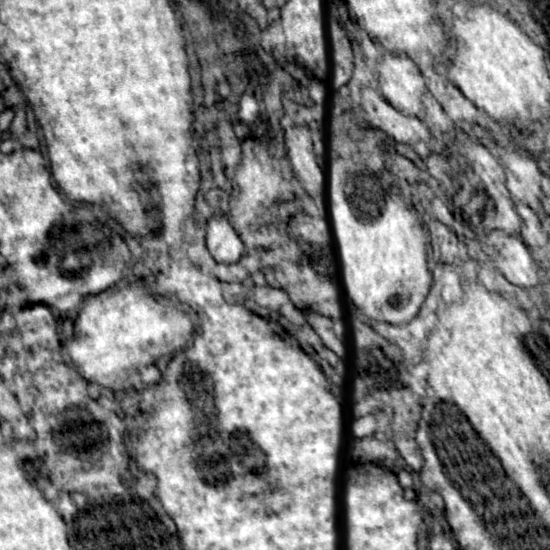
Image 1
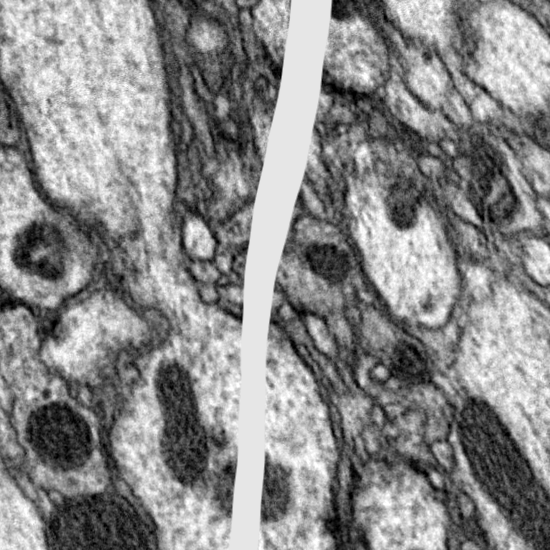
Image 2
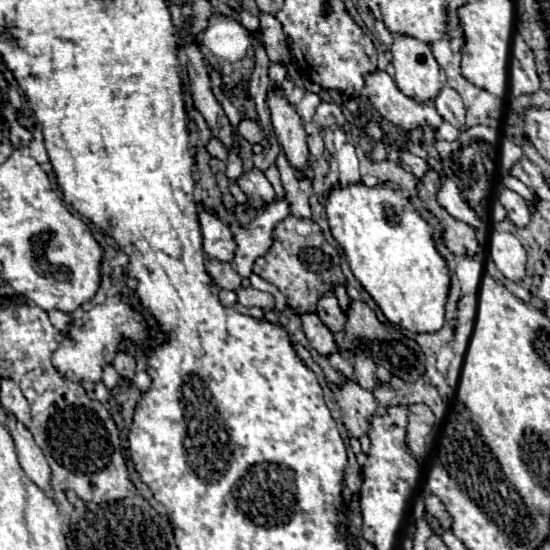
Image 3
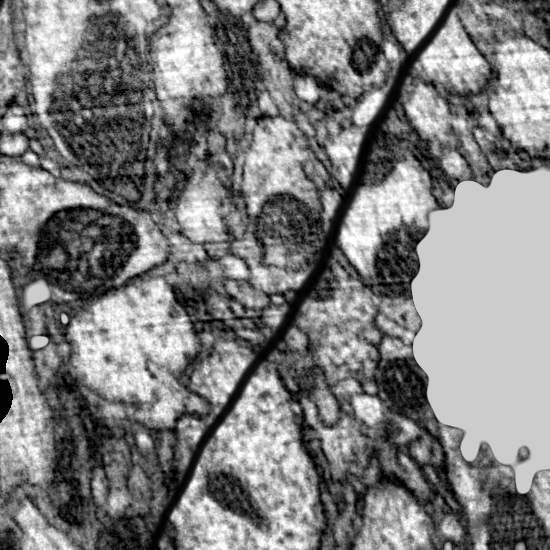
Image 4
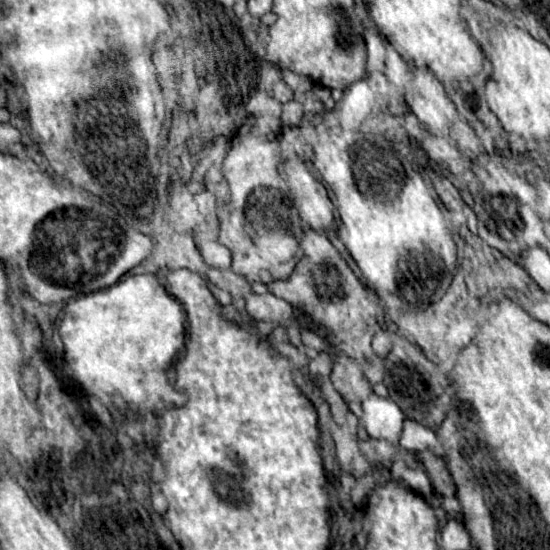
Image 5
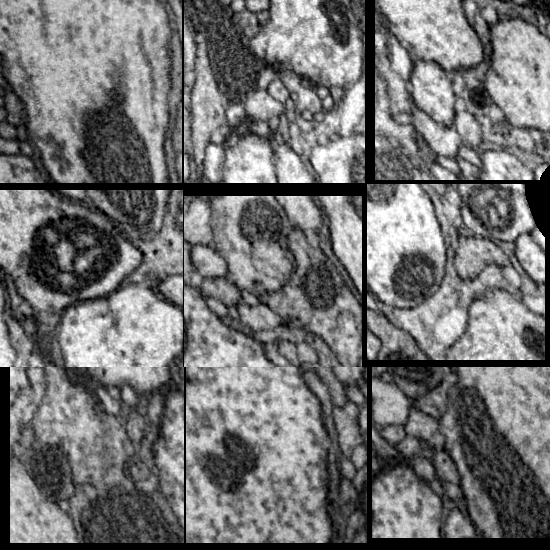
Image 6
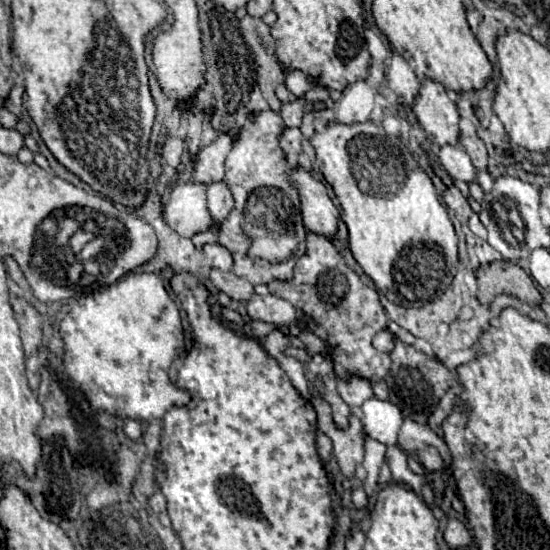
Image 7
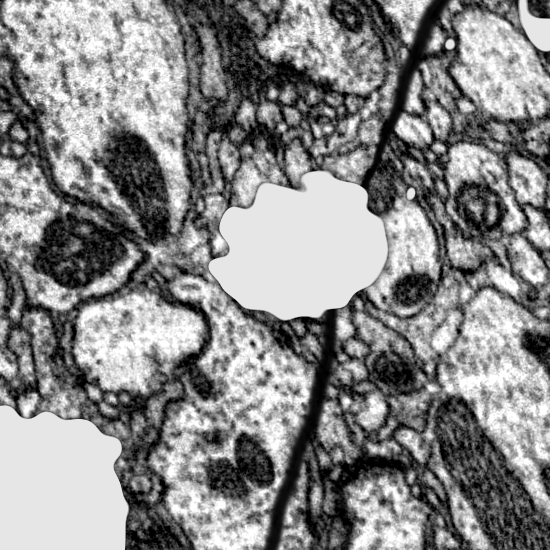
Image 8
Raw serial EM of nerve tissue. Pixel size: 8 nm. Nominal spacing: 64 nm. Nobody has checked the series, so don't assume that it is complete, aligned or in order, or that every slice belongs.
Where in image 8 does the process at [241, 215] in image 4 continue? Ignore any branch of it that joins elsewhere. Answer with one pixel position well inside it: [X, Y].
[229, 153]

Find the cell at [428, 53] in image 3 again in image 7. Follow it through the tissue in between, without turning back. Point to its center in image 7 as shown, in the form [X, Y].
[436, 113]

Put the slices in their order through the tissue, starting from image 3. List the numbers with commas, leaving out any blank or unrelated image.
3, 2, 1, 8, 6, 5, 7, 4

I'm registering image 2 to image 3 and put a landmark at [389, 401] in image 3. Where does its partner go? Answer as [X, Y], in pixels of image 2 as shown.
[386, 399]

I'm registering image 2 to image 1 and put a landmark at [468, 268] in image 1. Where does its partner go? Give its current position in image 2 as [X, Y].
[499, 269]

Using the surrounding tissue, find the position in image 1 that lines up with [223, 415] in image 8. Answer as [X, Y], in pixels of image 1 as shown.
[215, 409]

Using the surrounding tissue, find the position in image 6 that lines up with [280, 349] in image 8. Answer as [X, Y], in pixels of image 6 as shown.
[256, 355]

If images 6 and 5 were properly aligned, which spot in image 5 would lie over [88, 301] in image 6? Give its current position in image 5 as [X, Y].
[89, 294]

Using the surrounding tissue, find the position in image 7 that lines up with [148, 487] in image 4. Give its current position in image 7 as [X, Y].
[138, 481]

